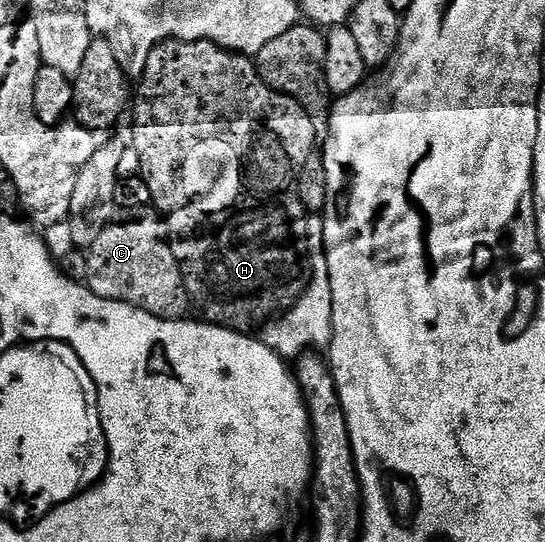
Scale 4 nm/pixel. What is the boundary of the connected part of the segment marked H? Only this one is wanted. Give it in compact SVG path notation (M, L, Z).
M166 40L163 44L157 44L152 54L148 54L148 62L144 66L140 84L142 89L139 92L137 89L136 99L132 104L132 116L134 112L132 147L140 156L142 180L148 182L148 190L152 190L153 207L166 221L166 231L170 237L174 257L182 271L182 282L186 285L189 303L193 311L195 308L199 312L195 313L207 324L231 328L233 332L249 333L254 330L250 328L261 329L279 314L293 308L306 293L306 287L310 285L312 265L308 257L312 247L311 217L300 198L298 183L306 164L315 155L316 145L320 140L320 132L318 136L318 128L314 125L317 124L315 117L309 116L300 106L300 102L276 91L275 88L270 88L263 82L258 75L257 63L251 57L230 52L227 48L221 48L218 44L207 40Z

